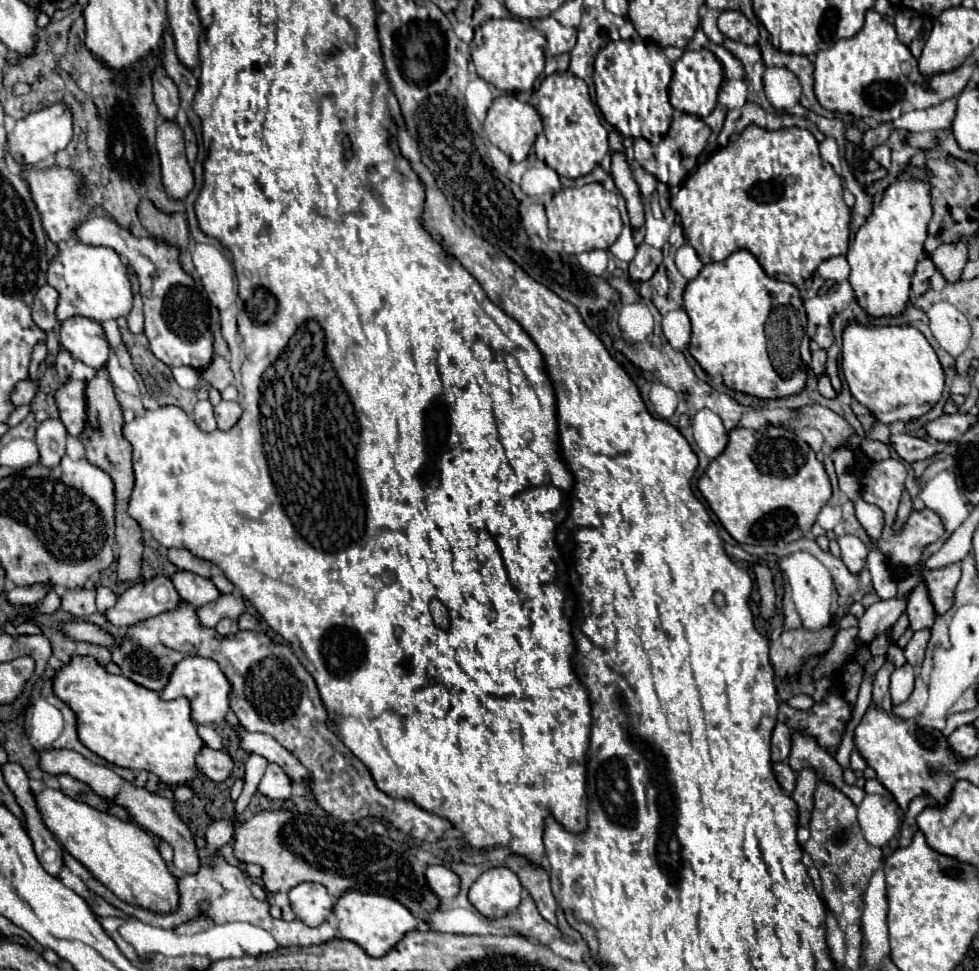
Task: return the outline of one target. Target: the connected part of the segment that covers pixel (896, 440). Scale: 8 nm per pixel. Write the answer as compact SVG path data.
M890 435L890 445L908 463L928 459L948 447L948 443L922 439L922 437L914 437L914 435Z

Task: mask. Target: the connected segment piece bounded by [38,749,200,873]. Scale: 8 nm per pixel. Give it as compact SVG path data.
M50 749L50 751L40 751L40 769L50 773L50 775L60 775L60 773L66 773L86 785L92 787L92 791L96 791L98 795L102 795L104 799L108 801L114 801L118 803L120 807L124 807L130 817L140 825L144 827L146 831L152 831L154 835L162 837L164 841L168 841L174 849L174 865L182 871L182 873L196 873L198 867L200 867L200 859L196 855L196 843L192 839L192 833L188 831L188 827L182 823L182 819L178 817L176 809L174 809L174 803L170 799L164 799L156 793L150 793L146 789L138 789L134 787L132 783L124 781L122 777L118 777L112 769L108 767L102 767L102 765L96 765L92 763L90 759L82 757L80 753L76 751L70 751L70 749Z

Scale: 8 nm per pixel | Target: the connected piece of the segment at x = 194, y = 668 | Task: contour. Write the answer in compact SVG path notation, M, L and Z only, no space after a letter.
M186 657L182 659L174 673L170 675L168 685L162 689L162 699L178 699L188 697L192 705L192 719L196 723L220 723L226 719L230 711L230 681L222 673L220 665L206 657Z

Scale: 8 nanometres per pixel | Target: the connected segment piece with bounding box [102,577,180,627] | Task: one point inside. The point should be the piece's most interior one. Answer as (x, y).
(143, 600)

